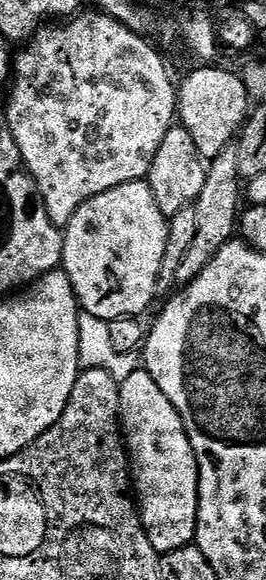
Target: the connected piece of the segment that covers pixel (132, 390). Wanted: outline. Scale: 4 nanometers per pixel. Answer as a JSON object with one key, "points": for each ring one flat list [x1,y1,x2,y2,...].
{"points":[[146,369,129,373,129,377,122,380,119,389,119,421,129,452,139,516,153,549,166,553,192,546,199,520,199,459,193,453,183,418,177,413,177,409,173,409,173,401,169,401,169,397,161,393,157,381,153,381]]}

